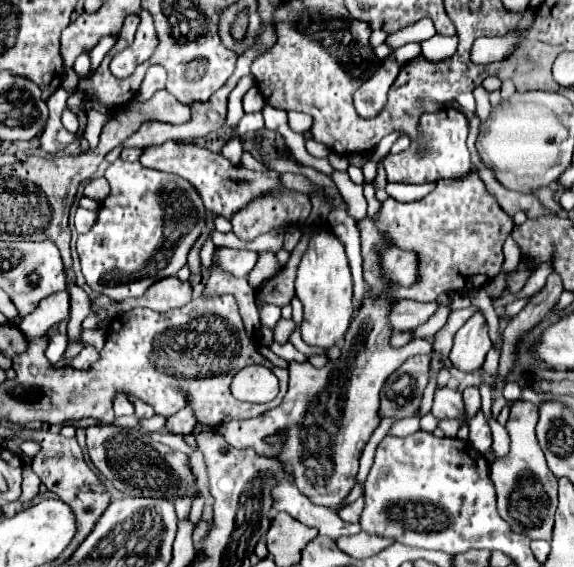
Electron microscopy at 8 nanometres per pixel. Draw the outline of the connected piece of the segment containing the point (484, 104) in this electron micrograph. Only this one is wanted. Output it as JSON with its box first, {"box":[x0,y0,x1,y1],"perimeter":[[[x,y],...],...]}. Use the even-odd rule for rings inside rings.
{"box":[474,88,492,120],"perimeter":[[[476,88],[474,98],[476,98],[476,114],[478,114],[478,118],[488,120],[490,112],[492,112],[492,106],[490,106],[490,100],[488,100],[488,94],[484,92],[484,88]]]}

